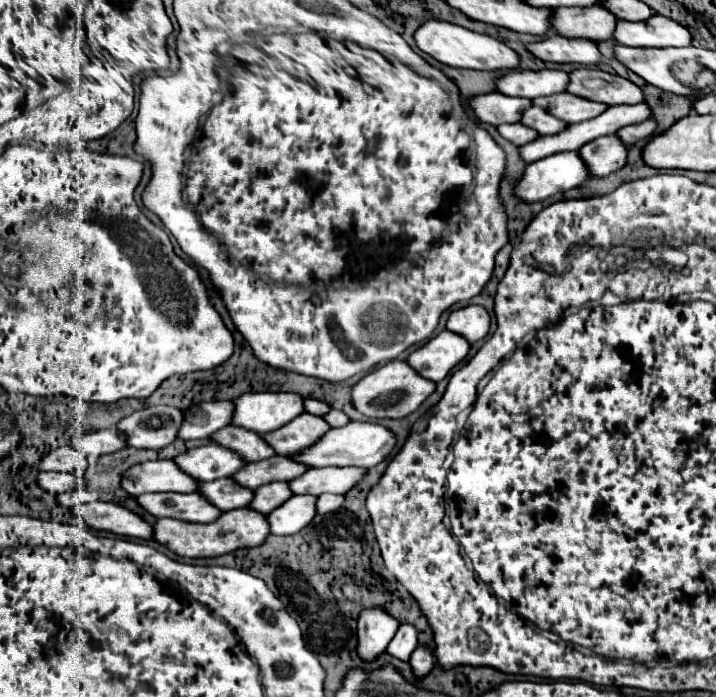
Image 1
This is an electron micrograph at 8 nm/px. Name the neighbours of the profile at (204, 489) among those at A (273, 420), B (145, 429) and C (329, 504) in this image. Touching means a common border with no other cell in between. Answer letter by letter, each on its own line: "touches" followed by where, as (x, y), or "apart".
A: apart
B: apart
C: apart

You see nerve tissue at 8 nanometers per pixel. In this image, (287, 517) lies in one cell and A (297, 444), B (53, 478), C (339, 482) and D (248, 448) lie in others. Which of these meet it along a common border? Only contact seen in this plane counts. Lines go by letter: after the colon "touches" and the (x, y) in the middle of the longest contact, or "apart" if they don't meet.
A: apart
B: apart
C: touches (305, 494)
D: apart

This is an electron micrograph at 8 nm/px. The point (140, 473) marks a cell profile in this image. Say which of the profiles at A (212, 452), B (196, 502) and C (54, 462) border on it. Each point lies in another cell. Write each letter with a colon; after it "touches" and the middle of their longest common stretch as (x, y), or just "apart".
A: touches (182, 471)
B: touches (165, 491)
C: apart

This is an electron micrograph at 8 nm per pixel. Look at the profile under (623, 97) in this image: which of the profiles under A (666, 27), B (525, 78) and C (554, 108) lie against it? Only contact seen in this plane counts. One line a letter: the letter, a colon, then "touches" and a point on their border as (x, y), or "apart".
A: apart
B: touches (566, 82)
C: touches (585, 98)

